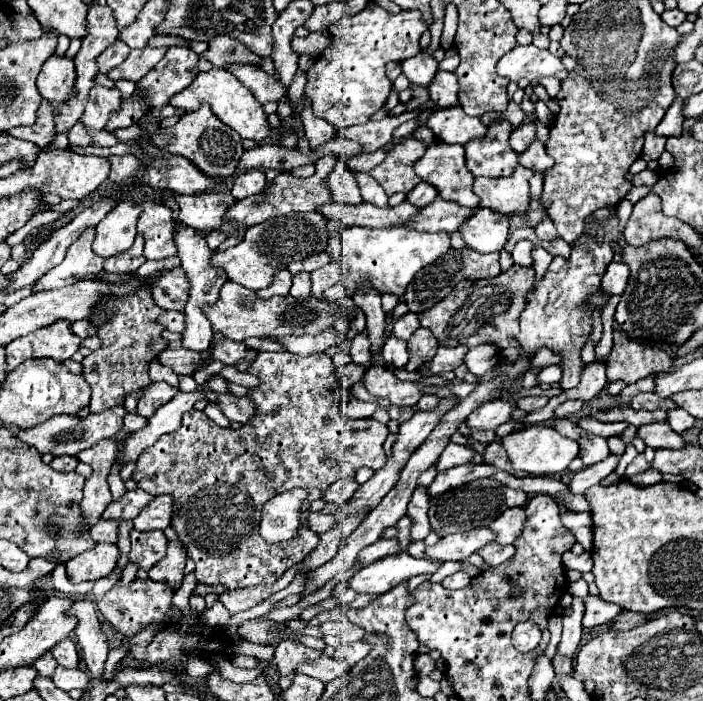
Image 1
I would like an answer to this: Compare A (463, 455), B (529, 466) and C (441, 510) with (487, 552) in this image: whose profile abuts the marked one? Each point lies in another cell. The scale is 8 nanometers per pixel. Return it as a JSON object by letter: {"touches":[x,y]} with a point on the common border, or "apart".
{"A":"apart","B":"apart","C":"apart"}

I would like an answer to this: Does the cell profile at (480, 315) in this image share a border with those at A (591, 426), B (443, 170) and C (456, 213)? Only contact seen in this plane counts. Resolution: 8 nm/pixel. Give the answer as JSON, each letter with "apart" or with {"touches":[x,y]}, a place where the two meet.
{"A":"apart","B":"apart","C":"apart"}

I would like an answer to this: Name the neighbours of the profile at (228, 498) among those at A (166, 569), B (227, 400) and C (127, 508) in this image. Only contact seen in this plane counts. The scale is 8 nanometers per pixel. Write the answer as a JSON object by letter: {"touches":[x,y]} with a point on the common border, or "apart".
{"A":{"touches":[184,547]},"B":{"touches":[255,412]},"C":{"touches":[145,491]}}

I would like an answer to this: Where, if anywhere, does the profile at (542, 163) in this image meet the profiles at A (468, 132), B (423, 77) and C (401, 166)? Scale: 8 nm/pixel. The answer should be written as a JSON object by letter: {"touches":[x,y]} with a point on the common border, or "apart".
{"A":"apart","B":"apart","C":"apart"}

